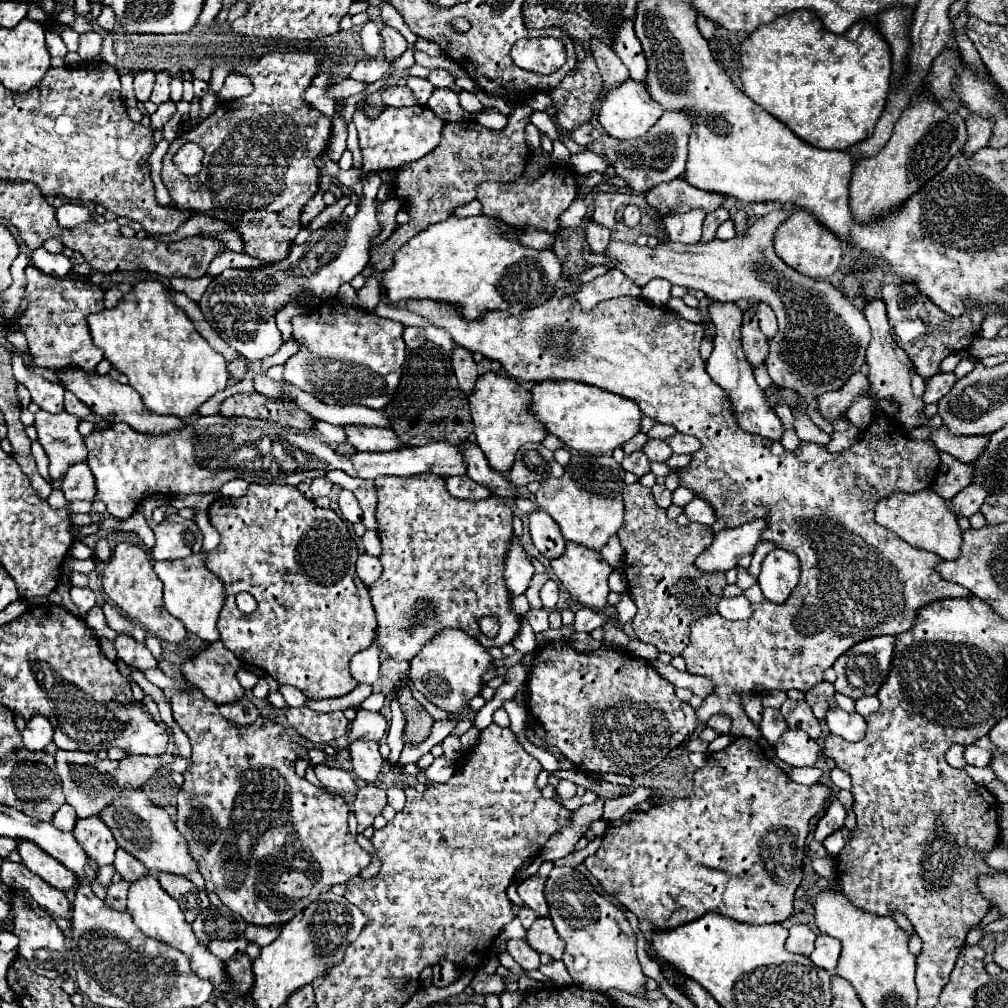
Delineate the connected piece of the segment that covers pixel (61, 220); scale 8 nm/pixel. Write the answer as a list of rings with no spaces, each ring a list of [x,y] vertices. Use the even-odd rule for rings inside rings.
[[[66,203],[66,205],[60,205],[56,209],[56,219],[58,219],[58,225],[60,227],[70,229],[70,227],[76,227],[80,223],[90,221],[90,213],[88,213],[88,209],[84,205]]]

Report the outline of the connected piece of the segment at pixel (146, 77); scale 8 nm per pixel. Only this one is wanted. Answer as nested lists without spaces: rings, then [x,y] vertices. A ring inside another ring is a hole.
[[[142,71],[134,77],[134,93],[138,101],[148,101],[152,93],[152,83],[154,83],[154,73],[152,71]]]

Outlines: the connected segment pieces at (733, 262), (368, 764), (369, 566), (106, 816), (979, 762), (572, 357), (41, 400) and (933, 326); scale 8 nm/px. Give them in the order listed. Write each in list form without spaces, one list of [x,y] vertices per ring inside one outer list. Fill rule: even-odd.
[[[786,211],[768,213],[744,235],[736,235],[730,241],[714,239],[696,245],[662,241],[654,249],[638,247],[636,243],[610,241],[606,255],[614,261],[612,267],[620,269],[638,287],[644,287],[654,277],[662,277],[672,285],[702,289],[708,297],[718,301],[756,299],[768,303],[780,325],[776,339],[770,339],[770,355],[766,359],[770,379],[780,389],[784,387],[804,395],[812,421],[824,433],[832,435],[832,425],[816,413],[816,397],[826,391],[840,389],[844,381],[866,363],[865,352],[872,339],[872,331],[864,313],[858,307],[852,307],[838,287],[794,271],[774,253],[774,231],[788,217],[790,213]]]
[[[354,741],[350,745],[352,769],[366,783],[378,783],[384,773],[386,761],[378,751],[378,743],[374,741]]]
[[[362,553],[362,555],[358,557],[358,561],[356,561],[356,575],[358,575],[366,585],[372,585],[372,583],[376,583],[376,581],[380,579],[380,575],[382,575],[382,565],[380,565],[380,561],[378,561],[376,557]]]
[[[122,791],[122,795],[116,797],[110,807],[98,813],[98,817],[112,829],[118,847],[124,847],[130,855],[144,863],[150,873],[172,873],[188,877],[190,873],[198,871],[198,863],[192,859],[188,845],[184,845],[184,837],[176,829],[170,815],[162,807],[156,807],[144,795],[144,791]]]
[[[976,745],[966,747],[964,757],[966,757],[966,763],[976,765],[976,767],[986,767],[986,765],[990,763],[990,759],[992,759],[992,757],[990,757],[990,751],[984,751],[984,749],[976,747]]]
[[[564,295],[564,297],[552,297],[550,301],[546,301],[544,305],[540,307],[534,307],[534,309],[528,309],[528,311],[522,311],[520,315],[512,315],[508,311],[484,311],[484,315],[480,315],[480,319],[464,319],[464,315],[460,315],[460,307],[456,307],[456,303],[436,303],[432,299],[426,299],[426,301],[400,301],[400,303],[388,303],[390,307],[396,307],[396,309],[408,309],[420,317],[424,317],[428,323],[444,329],[450,333],[452,341],[468,351],[474,351],[474,353],[482,353],[484,357],[492,359],[492,361],[500,361],[502,367],[516,379],[520,381],[534,381],[534,383],[540,383],[540,381],[566,381],[566,379],[572,379],[572,381],[580,381],[580,383],[588,383],[588,385],[594,385],[594,387],[600,387],[604,391],[610,391],[610,393],[616,393],[620,397],[626,397],[626,399],[632,399],[640,405],[642,413],[648,415],[648,417],[654,417],[658,423],[670,423],[674,425],[680,433],[686,433],[686,435],[694,435],[700,439],[702,447],[700,451],[696,451],[696,455],[692,457],[690,465],[680,469],[680,475],[682,475],[682,483],[684,487],[690,487],[698,497],[706,499],[714,509],[716,509],[716,515],[718,517],[724,517],[726,519],[726,527],[738,527],[742,523],[748,523],[750,519],[756,519],[756,517],[768,517],[770,521],[770,527],[762,533],[762,541],[776,541],[776,545],[780,549],[786,549],[786,551],[792,551],[800,557],[800,567],[802,567],[802,577],[800,577],[800,583],[796,585],[794,593],[788,597],[788,603],[782,603],[782,605],[776,605],[765,599],[762,603],[753,604],[753,615],[746,621],[728,621],[724,619],[722,615],[714,613],[714,615],[708,615],[696,623],[692,623],[692,635],[690,635],[690,643],[688,647],[682,651],[682,657],[686,661],[686,669],[694,675],[704,675],[708,677],[712,683],[714,683],[714,691],[712,695],[708,695],[708,699],[704,699],[702,707],[696,709],[696,715],[700,719],[700,723],[704,725],[712,715],[716,713],[726,713],[730,719],[732,719],[732,731],[730,735],[732,737],[745,736],[752,738],[756,741],[762,739],[760,729],[756,723],[752,723],[748,719],[748,715],[744,713],[742,705],[740,705],[740,693],[748,693],[748,691],[754,691],[757,689],[763,690],[778,690],[778,691],[790,691],[790,689],[800,689],[800,691],[808,691],[810,687],[814,687],[816,683],[822,683],[822,673],[832,667],[832,663],[844,653],[848,651],[848,647],[864,641],[864,639],[872,639],[872,637],[878,637],[878,635],[900,635],[904,631],[908,631],[912,627],[912,621],[916,621],[916,615],[922,607],[926,607],[928,603],[934,603],[934,601],[940,601],[940,599],[968,599],[972,593],[956,583],[950,583],[950,581],[944,581],[940,577],[940,573],[936,571],[936,565],[942,561],[936,553],[928,553],[928,551],[922,551],[922,549],[916,549],[912,545],[908,545],[906,541],[902,541],[896,533],[892,533],[890,529],[878,525],[874,521],[874,507],[880,499],[886,499],[888,495],[894,495],[894,493],[918,493],[926,487],[930,487],[938,475],[938,467],[940,467],[940,459],[936,455],[936,447],[932,441],[912,441],[906,437],[906,433],[900,429],[900,423],[896,419],[874,419],[870,423],[868,429],[862,431],[862,437],[856,445],[852,445],[850,449],[842,451],[842,453],[828,453],[826,447],[822,445],[816,445],[816,443],[800,443],[800,447],[792,453],[788,453],[778,441],[772,441],[772,439],[764,439],[760,435],[752,435],[752,433],[746,433],[742,431],[736,423],[734,423],[734,417],[732,417],[732,405],[728,403],[728,397],[726,393],[708,377],[706,369],[704,369],[704,361],[700,359],[700,341],[704,337],[704,327],[702,323],[690,323],[682,317],[676,317],[672,311],[668,309],[662,309],[662,307],[656,307],[652,303],[646,303],[642,299],[632,299],[632,297],[620,297],[620,299],[608,299],[608,301],[602,301],[598,305],[596,311],[592,313],[580,313],[576,301],[570,297],[570,295]]]
[[[12,351],[12,367],[14,367],[14,375],[18,377],[18,383],[22,383],[30,391],[32,401],[40,409],[44,409],[48,413],[64,411],[64,405],[62,405],[64,403],[64,387],[60,383],[48,381],[36,373],[28,373],[22,357],[16,351]]]
[[[910,283],[884,285],[880,297],[886,303],[888,321],[896,343],[910,355],[918,375],[922,375],[924,379],[930,379],[936,373],[944,357],[948,357],[954,351],[968,349],[972,339],[980,333],[980,325],[984,321],[984,313],[980,307],[970,307],[960,317],[946,315],[934,303],[930,303],[930,299],[918,293],[918,289]]]

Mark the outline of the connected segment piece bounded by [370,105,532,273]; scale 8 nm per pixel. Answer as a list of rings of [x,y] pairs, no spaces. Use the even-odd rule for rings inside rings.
[[[516,105],[510,113],[510,121],[504,129],[494,131],[476,121],[446,123],[442,129],[440,145],[418,161],[412,161],[396,171],[394,177],[394,197],[402,203],[402,209],[410,215],[410,221],[398,225],[394,233],[370,251],[370,267],[384,273],[392,267],[392,255],[416,233],[426,229],[436,221],[448,219],[458,207],[468,205],[476,199],[476,185],[480,181],[512,181],[516,179],[528,161],[528,147],[524,143],[524,127],[530,121],[532,107]],[[524,145],[524,159],[522,159]]]

